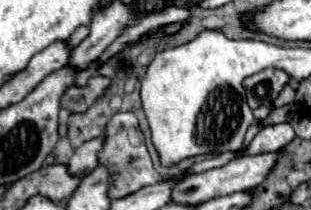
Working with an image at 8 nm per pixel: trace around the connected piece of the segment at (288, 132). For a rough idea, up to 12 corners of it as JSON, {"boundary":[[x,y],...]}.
{"boundary":[[290,123],[262,127],[250,155],[284,149],[294,139]]}

